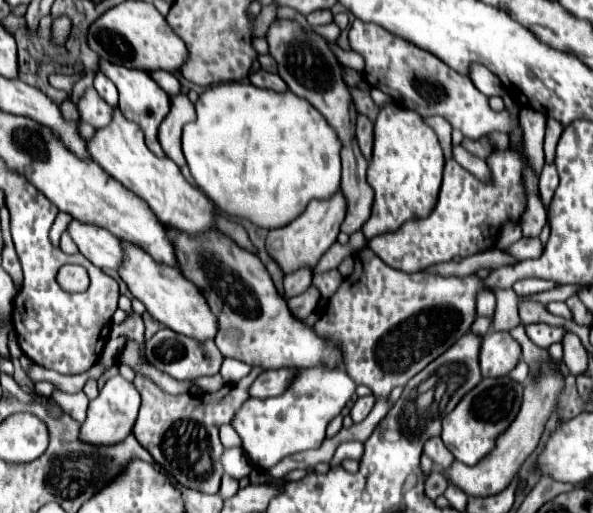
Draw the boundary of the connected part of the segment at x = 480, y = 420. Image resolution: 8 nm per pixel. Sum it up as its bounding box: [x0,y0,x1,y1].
[442,377,524,465]

